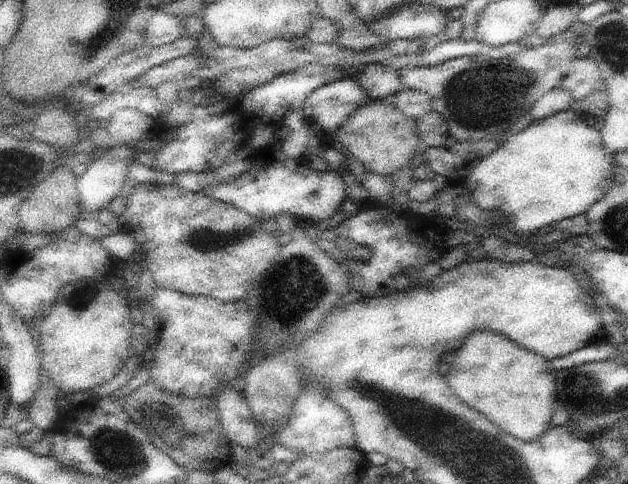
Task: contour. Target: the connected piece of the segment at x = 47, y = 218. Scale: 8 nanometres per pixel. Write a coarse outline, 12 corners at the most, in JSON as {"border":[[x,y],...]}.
{"border":[[72,165],[20,209],[22,231],[56,238],[83,219]]}

